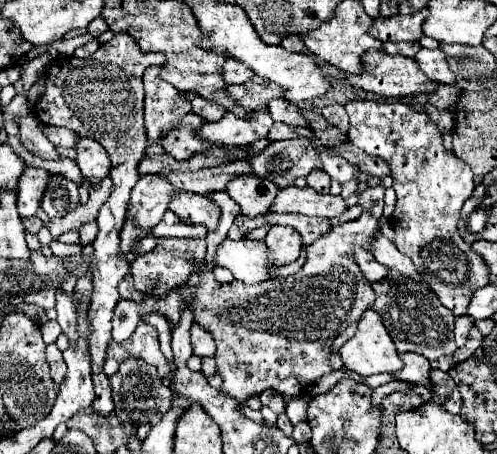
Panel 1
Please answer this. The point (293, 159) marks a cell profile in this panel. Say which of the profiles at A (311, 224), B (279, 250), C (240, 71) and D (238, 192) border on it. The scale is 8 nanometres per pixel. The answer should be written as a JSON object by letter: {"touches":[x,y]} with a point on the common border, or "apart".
{"A":"apart","B":"apart","C":"apart","D":{"touches":[268,180]}}

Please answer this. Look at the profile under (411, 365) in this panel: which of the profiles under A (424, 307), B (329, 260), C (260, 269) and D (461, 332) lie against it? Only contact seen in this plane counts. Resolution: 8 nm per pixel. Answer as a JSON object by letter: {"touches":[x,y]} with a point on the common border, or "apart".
{"A":{"touches":[416,352]},"B":"apart","C":"apart","D":"apart"}

